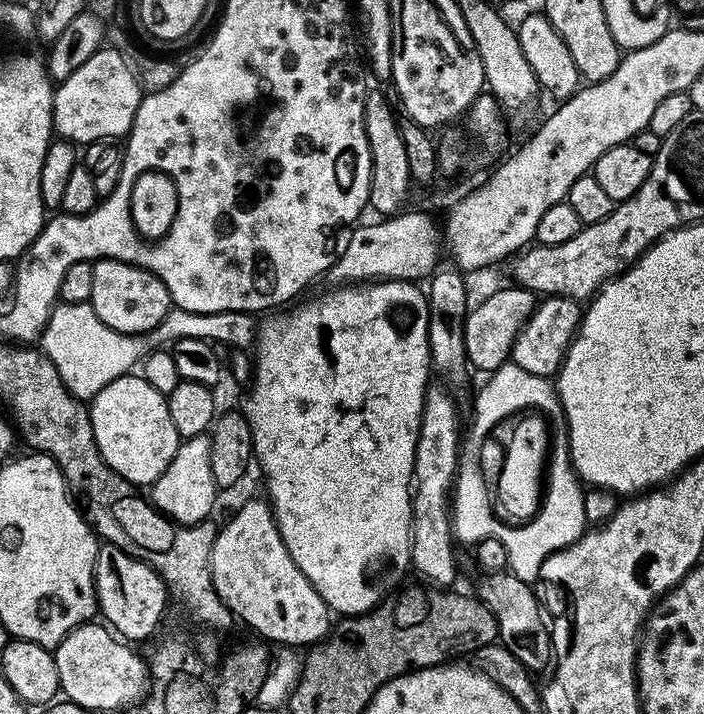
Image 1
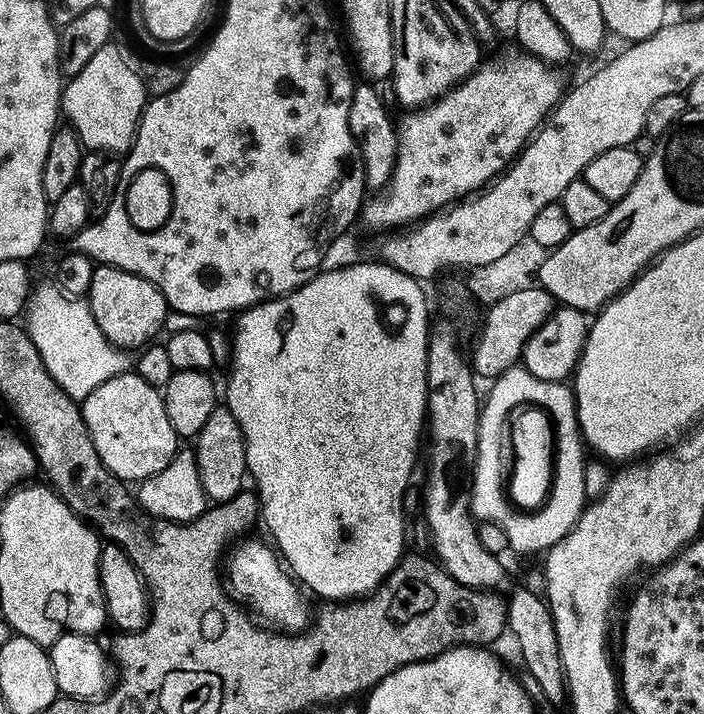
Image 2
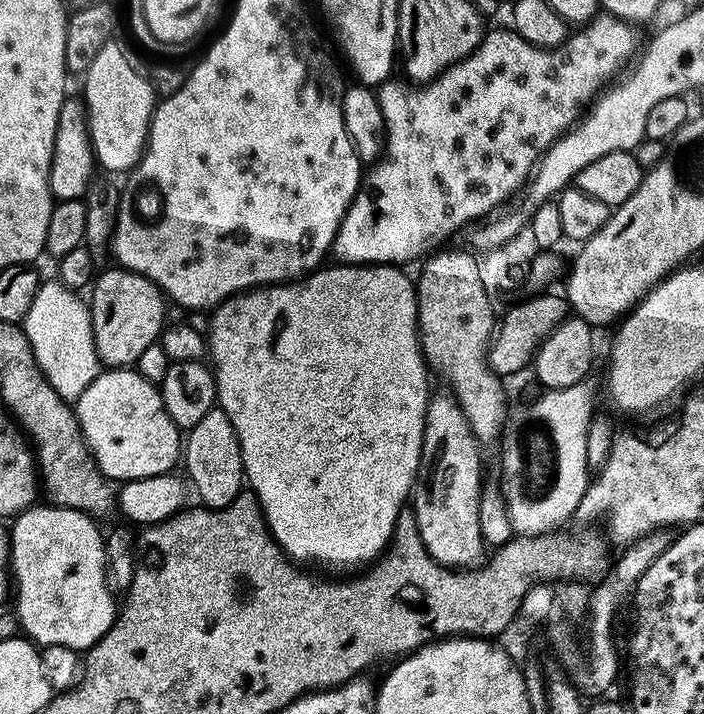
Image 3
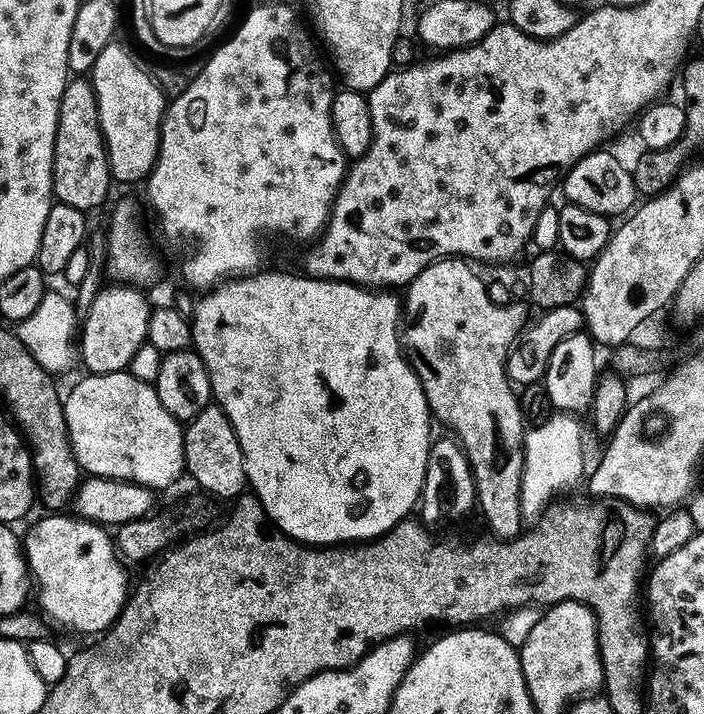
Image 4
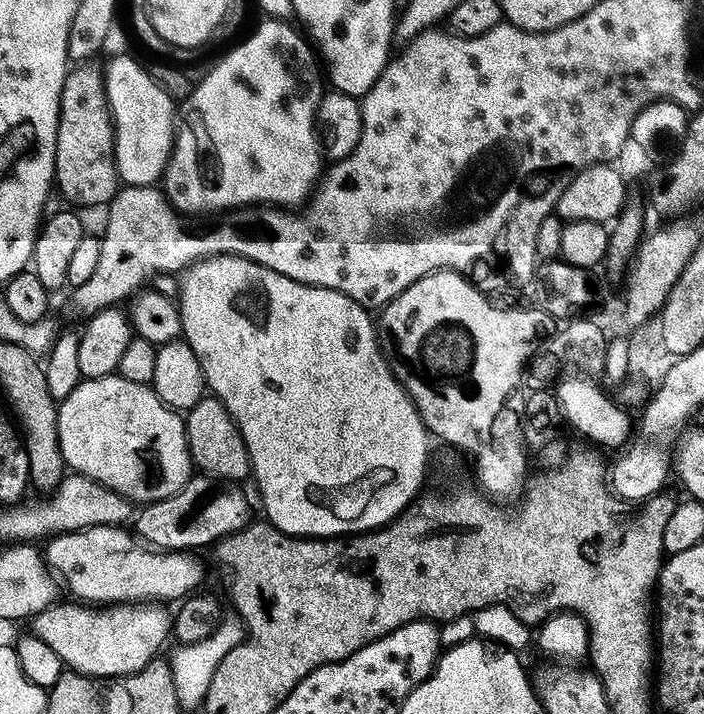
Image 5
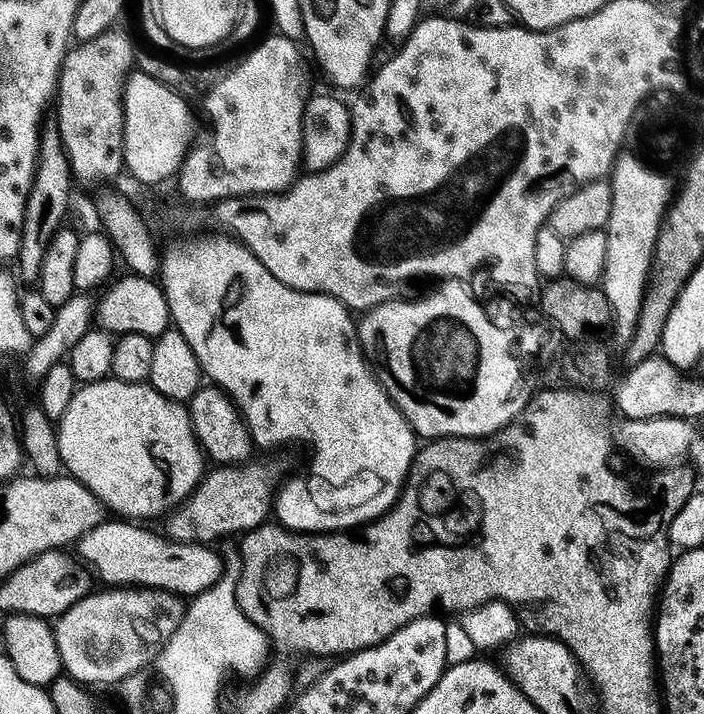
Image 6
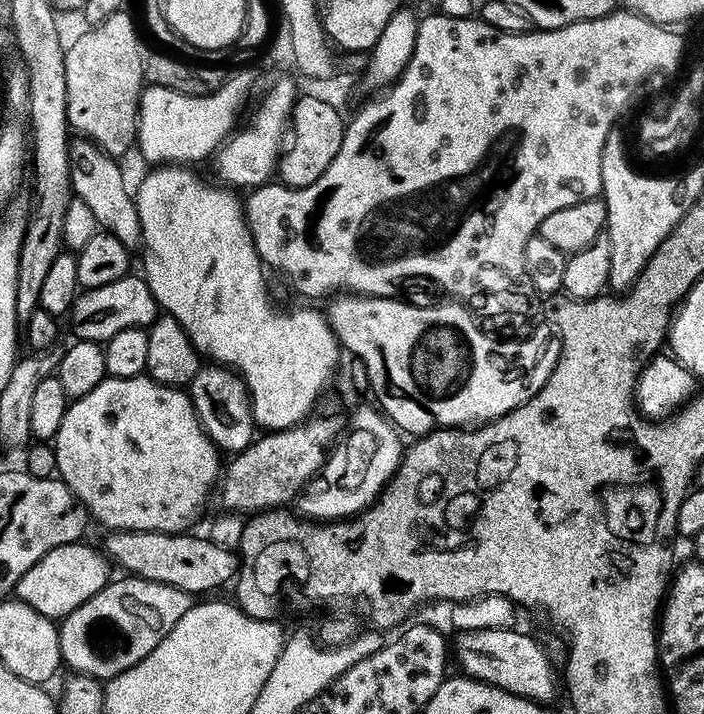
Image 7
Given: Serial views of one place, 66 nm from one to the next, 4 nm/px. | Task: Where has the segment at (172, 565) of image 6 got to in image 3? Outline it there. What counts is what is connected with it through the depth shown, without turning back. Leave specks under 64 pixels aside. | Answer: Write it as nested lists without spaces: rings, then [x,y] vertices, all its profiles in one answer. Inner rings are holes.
[[[33,506],[26,509],[25,512],[19,513],[10,524],[10,572],[14,577],[14,600],[16,596],[14,613],[19,621],[19,627],[22,629],[23,635],[37,645],[47,646],[53,644],[54,646],[63,646],[73,650],[87,650],[94,647],[105,636],[118,615],[118,604],[117,601],[116,604],[112,601],[114,592],[108,583],[106,575],[106,540],[103,535],[100,537],[100,532],[96,529],[99,528],[97,521],[93,520],[91,516],[86,516],[82,512],[75,512],[69,508],[40,507]]]

